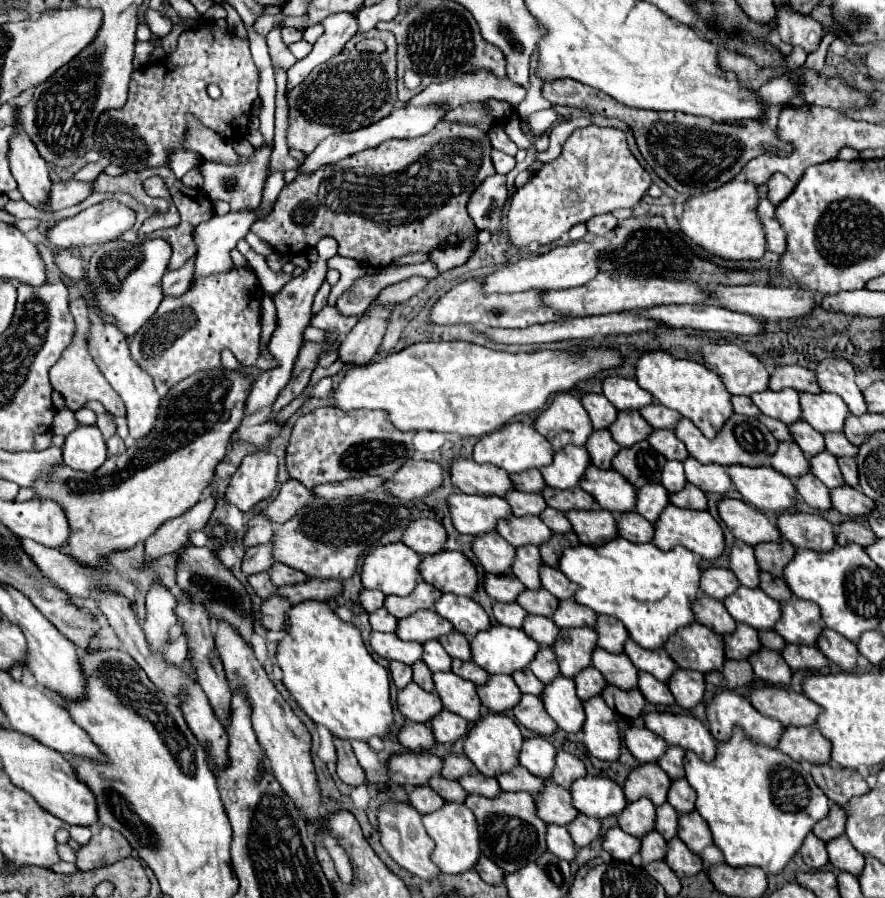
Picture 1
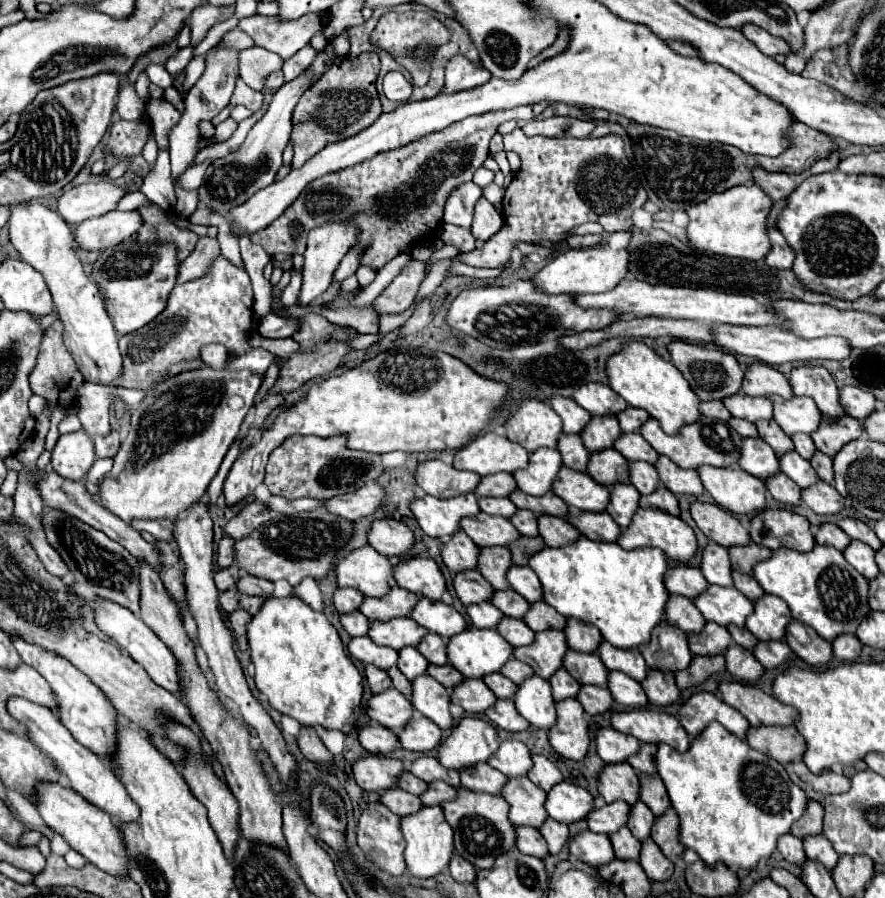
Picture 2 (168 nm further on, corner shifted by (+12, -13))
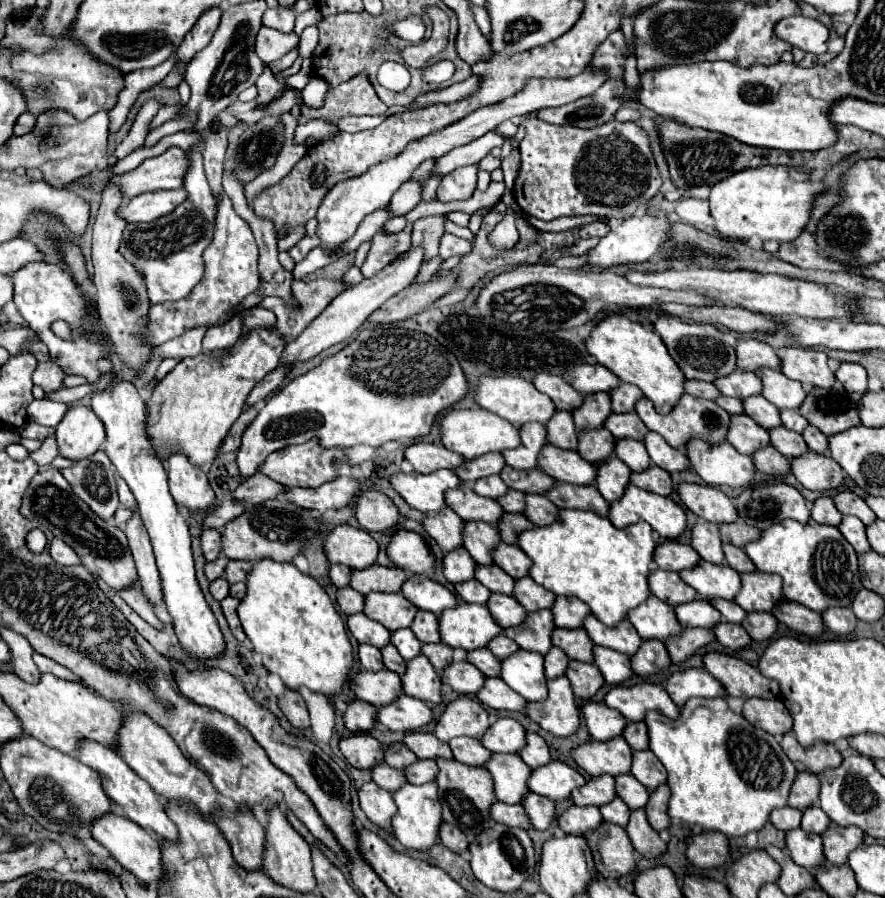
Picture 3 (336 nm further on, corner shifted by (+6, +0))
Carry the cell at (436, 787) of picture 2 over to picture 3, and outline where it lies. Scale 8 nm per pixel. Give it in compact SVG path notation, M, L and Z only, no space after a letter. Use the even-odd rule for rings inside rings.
M419 760L411 768L405 768L405 774L411 784L427 784L427 782L435 782L439 768L435 760Z

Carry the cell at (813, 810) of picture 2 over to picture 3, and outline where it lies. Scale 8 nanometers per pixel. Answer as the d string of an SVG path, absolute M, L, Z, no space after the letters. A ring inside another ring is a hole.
M799 772L795 778L795 788L791 788L789 806L797 810L807 810L819 800L819 778L811 772Z

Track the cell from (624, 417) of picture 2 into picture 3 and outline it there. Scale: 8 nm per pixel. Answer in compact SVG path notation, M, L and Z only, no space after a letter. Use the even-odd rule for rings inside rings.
M619 384L619 388L611 390L611 402L613 402L613 412L623 414L623 412L633 412L635 404L643 398L643 392L631 384Z

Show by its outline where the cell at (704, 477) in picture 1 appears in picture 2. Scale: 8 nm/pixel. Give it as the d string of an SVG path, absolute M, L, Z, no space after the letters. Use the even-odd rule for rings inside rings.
M661 455L657 459L655 465L657 473L659 473L659 481L661 485L665 485L671 493L681 495L681 493L691 493L691 495L701 495L703 493L703 485L701 479L697 475L697 471L693 469L683 469L679 465L675 465L669 457Z

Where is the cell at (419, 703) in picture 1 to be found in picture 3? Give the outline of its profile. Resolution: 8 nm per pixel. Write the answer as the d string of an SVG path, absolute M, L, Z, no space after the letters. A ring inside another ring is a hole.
M381 670L381 672L359 672L353 682L351 688L355 692L355 696L363 702L373 704L375 708L393 704L401 694L401 676L391 672L391 670Z

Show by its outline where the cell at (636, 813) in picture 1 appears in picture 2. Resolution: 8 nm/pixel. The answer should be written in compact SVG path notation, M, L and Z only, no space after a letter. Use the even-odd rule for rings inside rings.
M613 801L601 807L595 807L593 813L585 817L585 821L591 831L609 835L609 833L615 833L619 827L623 827L627 823L627 817L629 817L629 805L625 801Z

